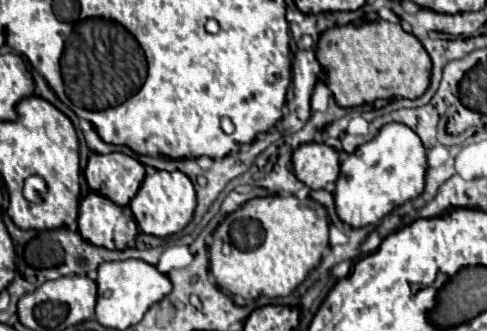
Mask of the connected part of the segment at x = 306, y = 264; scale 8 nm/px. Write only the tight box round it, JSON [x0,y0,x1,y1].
[209,196,329,298]

